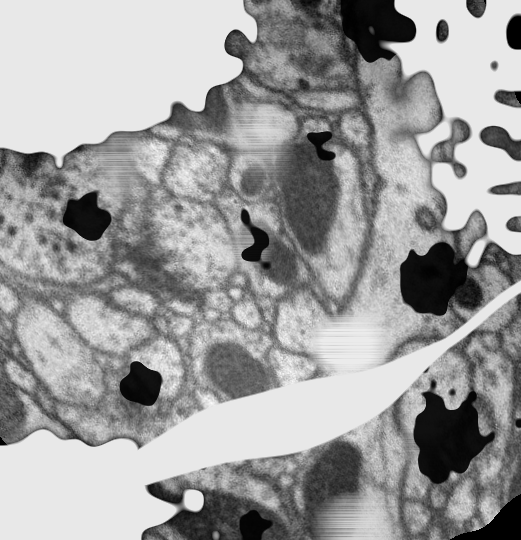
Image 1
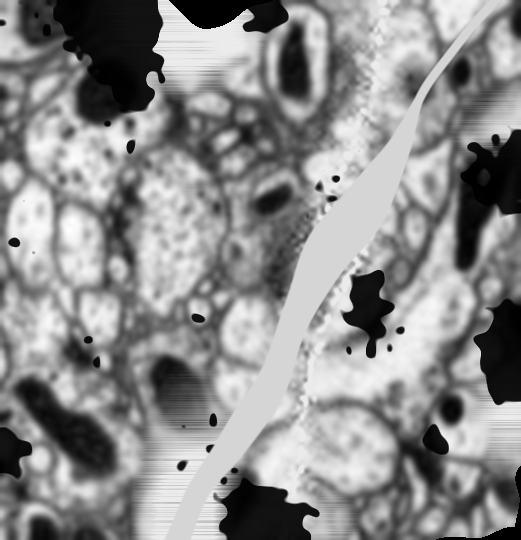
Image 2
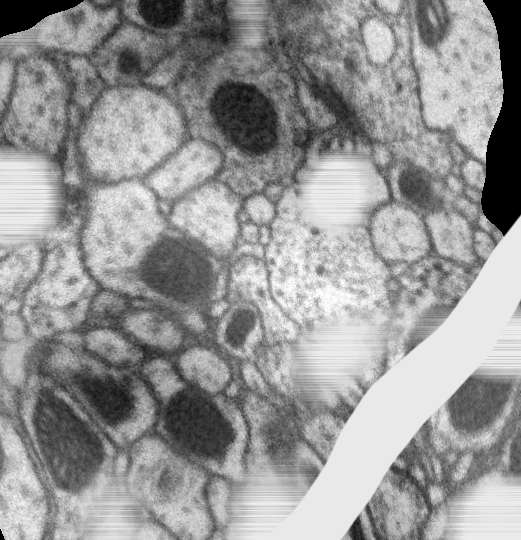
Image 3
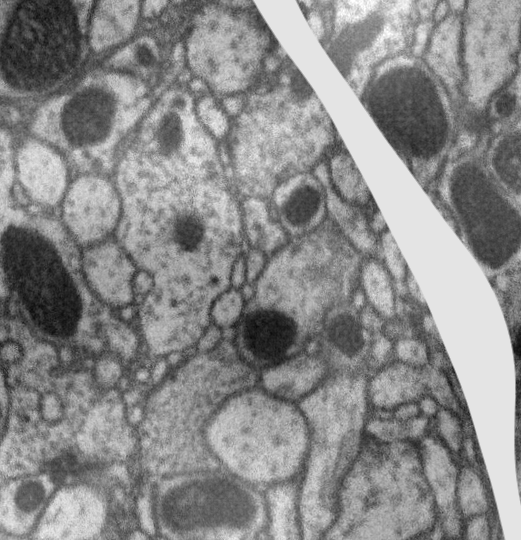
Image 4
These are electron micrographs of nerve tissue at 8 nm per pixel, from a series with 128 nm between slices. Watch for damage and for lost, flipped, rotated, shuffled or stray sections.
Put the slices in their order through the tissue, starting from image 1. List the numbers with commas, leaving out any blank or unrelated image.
1, 2, 3, 4

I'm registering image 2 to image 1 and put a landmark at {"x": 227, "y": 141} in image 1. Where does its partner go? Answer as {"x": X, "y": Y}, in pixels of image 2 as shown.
{"x": 273, "y": 160}

